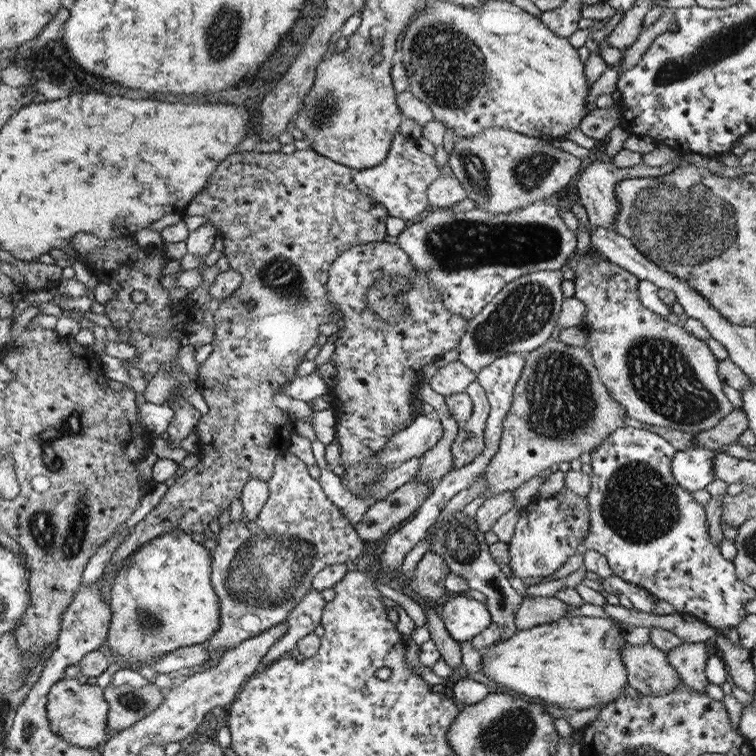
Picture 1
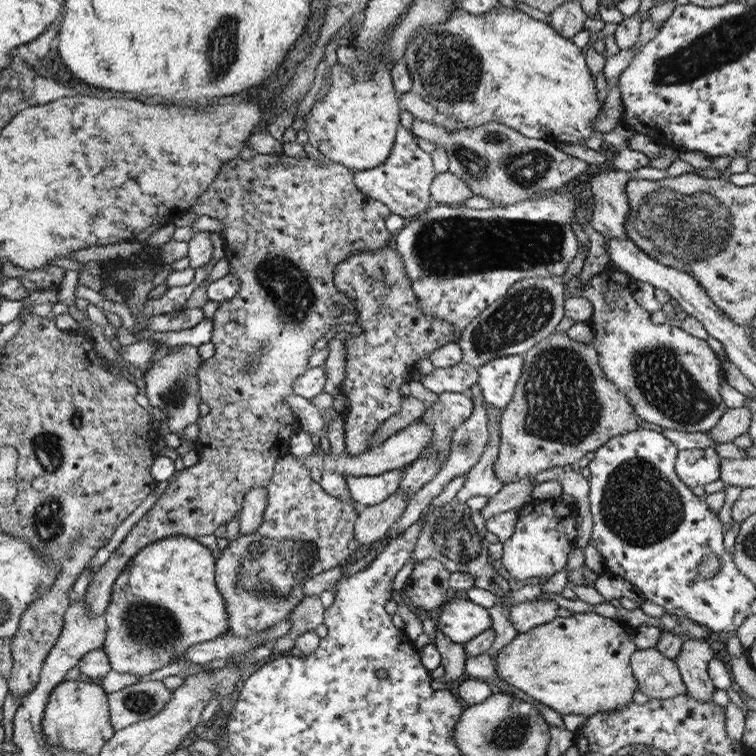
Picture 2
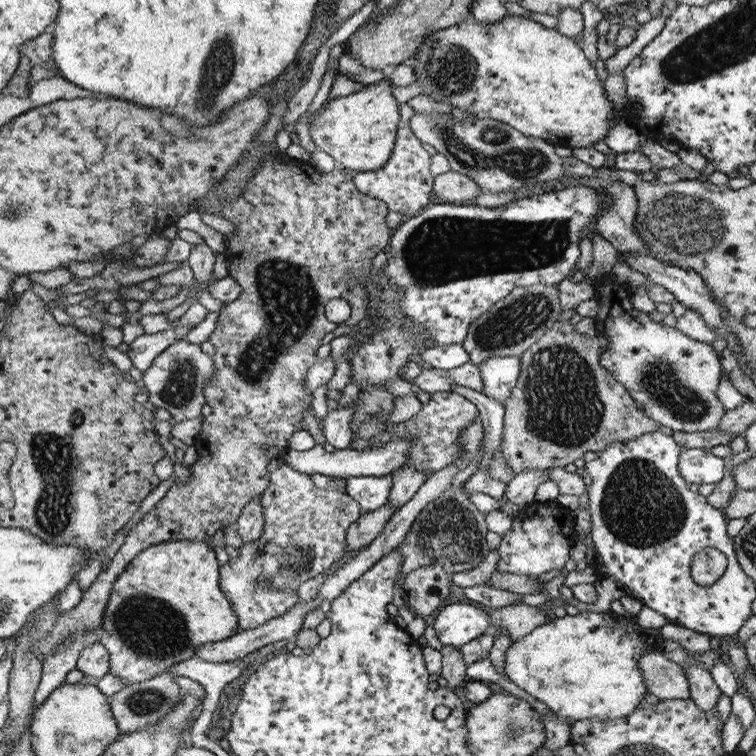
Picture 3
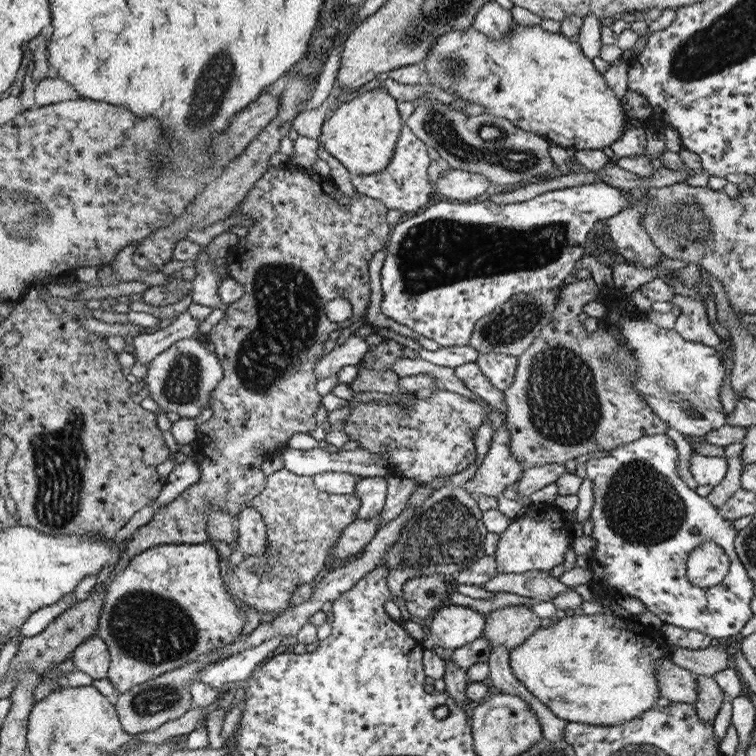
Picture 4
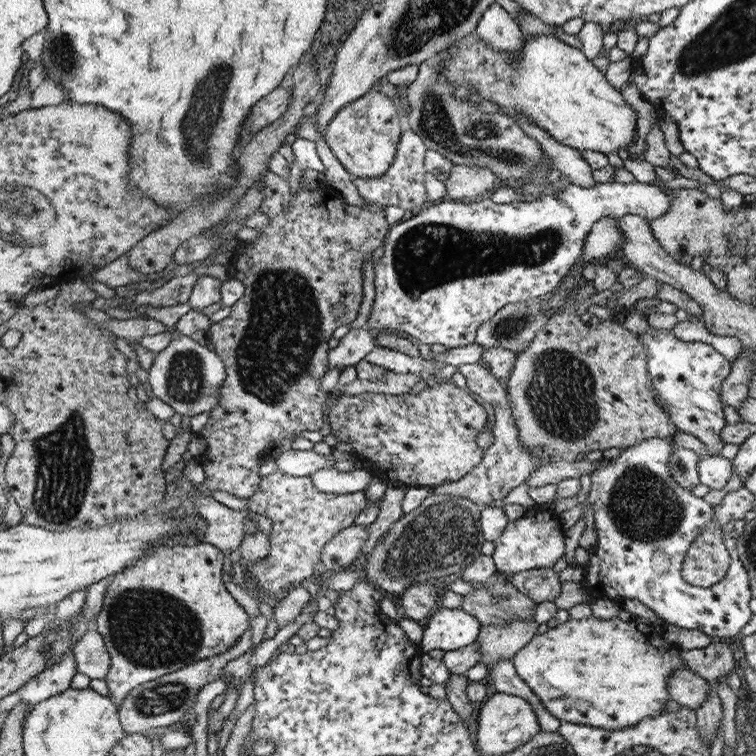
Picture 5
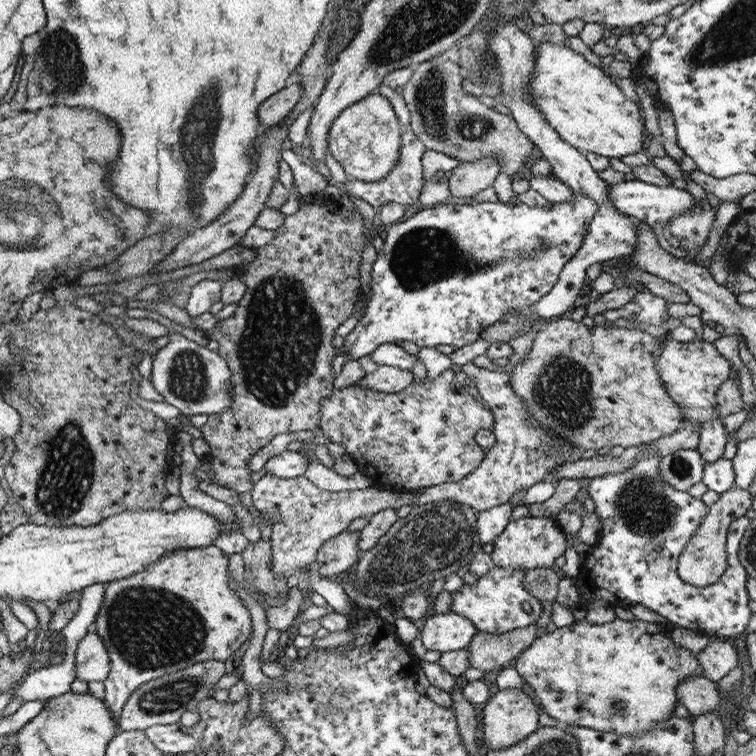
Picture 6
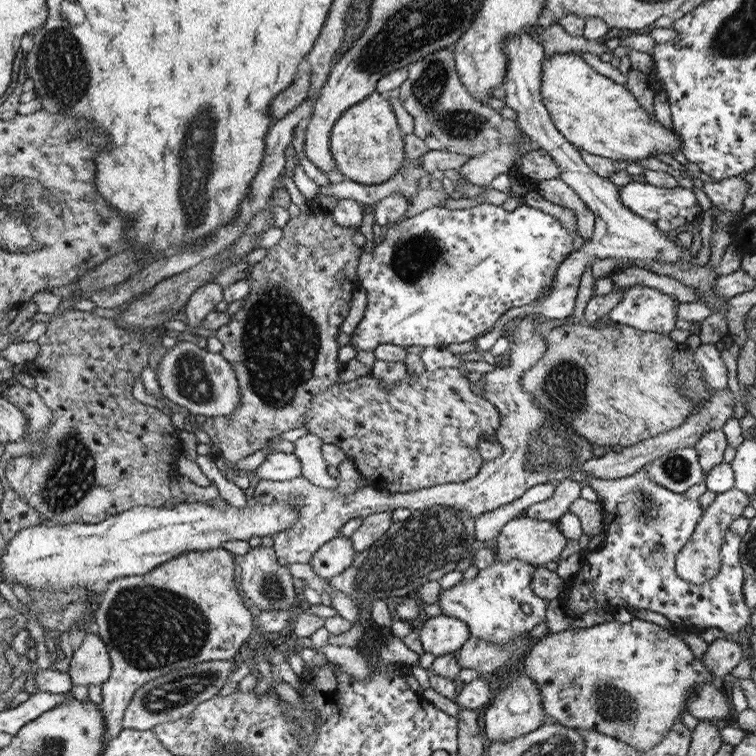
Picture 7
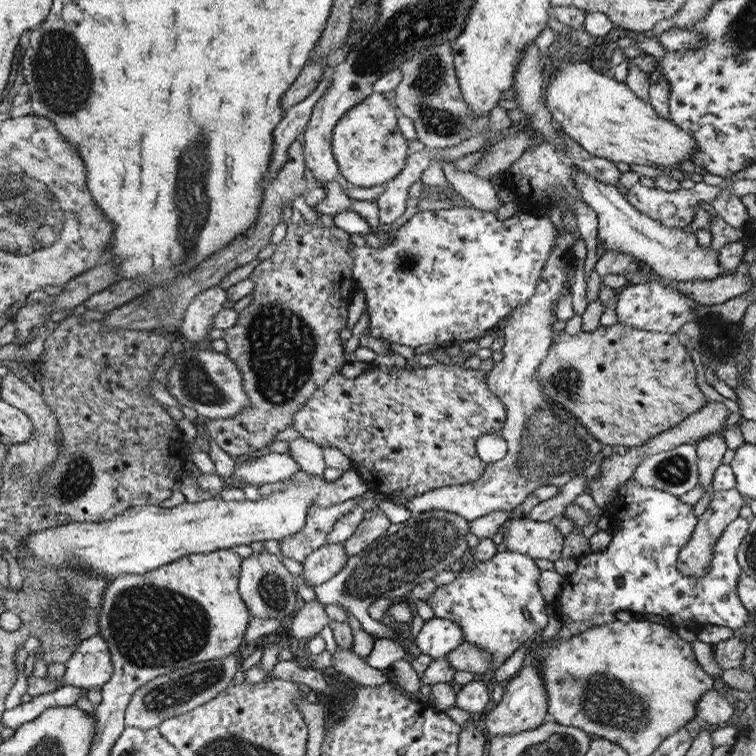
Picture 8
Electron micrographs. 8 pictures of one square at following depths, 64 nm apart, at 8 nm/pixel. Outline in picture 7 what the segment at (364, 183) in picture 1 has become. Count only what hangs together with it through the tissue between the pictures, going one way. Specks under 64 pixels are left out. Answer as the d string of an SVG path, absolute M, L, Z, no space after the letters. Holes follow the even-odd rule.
M414 134L404 135L404 143L406 158L396 176L377 185L363 185L346 178L337 184L330 183L322 189L322 194L324 196L332 194L335 198L340 199L349 198L372 207L383 198L396 194L405 196L409 201L424 184L425 172L423 168L416 166L416 161L424 157L429 152L429 148Z

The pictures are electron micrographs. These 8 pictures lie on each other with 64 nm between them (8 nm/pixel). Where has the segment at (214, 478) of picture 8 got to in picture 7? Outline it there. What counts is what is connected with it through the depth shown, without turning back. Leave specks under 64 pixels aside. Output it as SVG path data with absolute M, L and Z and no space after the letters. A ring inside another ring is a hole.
M274 451L254 471L243 472L246 476L257 474L259 480L283 481L302 474L300 459L294 453Z

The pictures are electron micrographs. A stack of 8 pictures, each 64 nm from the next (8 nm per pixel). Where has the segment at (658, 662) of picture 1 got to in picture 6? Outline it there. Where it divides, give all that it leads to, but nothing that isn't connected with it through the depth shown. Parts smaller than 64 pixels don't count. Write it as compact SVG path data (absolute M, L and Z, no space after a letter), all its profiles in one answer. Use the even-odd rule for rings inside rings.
M691 676L680 681L675 688L677 702L686 706L696 718L714 712L720 704L720 693L716 683L704 676Z

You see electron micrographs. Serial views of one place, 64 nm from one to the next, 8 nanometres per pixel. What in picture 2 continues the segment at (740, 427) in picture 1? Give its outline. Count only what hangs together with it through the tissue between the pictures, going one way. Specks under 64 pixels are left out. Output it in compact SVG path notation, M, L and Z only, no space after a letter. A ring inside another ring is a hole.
M747 406L742 408L729 408L716 423L714 428L707 430L707 435L717 442L733 442L741 434L746 433L751 425L751 412Z

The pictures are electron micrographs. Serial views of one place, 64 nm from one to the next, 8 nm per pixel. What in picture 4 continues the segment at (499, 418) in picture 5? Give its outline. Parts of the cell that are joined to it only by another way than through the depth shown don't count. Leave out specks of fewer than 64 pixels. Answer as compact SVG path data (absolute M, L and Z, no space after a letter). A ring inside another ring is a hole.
M469 362L468 364L462 364L458 368L454 369L454 374L458 380L462 380L466 388L472 390L476 394L479 394L485 401L488 401L492 406L495 406L503 416L503 422L501 427L497 428L492 434L493 441L491 442L490 448L487 450L485 457L479 463L478 470L476 474L473 474L472 478L469 478L468 482L465 482L462 487L464 487L474 498L478 498L479 495L484 494L486 496L494 496L502 493L506 486L515 486L520 475L529 468L527 462L521 462L514 458L511 453L511 446L509 446L509 430L507 429L507 424L505 424L505 414L507 413L505 402L503 398L505 397L503 391L494 388L489 380L484 377L484 372L480 370L475 362Z

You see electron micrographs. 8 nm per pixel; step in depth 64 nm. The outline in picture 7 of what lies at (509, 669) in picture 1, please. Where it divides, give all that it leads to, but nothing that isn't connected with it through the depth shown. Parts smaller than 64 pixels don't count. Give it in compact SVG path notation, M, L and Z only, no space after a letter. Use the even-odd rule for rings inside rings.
M634 618L632 622L628 622L628 624L622 624L622 622L613 620L597 626L580 629L570 628L559 633L546 635L541 639L535 640L530 649L524 654L519 662L517 672L519 674L527 674L537 684L546 715L554 718L554 721L558 724L569 727L570 729L590 730L596 733L602 733L609 737L620 739L642 752L647 751L657 742L660 742L660 740L664 738L664 735L670 731L670 728L676 726L676 722L682 722L681 713L683 712L682 710L687 710L685 703L687 698L693 695L693 690L699 684L711 683L714 677L708 668L704 666L704 663L696 658L692 650L690 650L688 645L686 645L679 636L673 635L667 629L658 626L658 624L645 622L638 618Z

